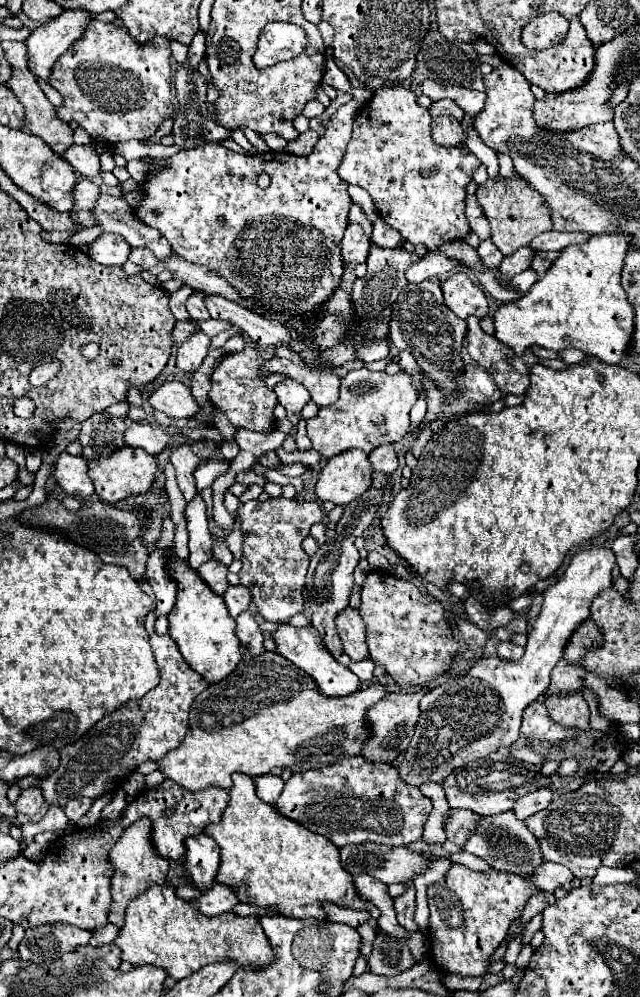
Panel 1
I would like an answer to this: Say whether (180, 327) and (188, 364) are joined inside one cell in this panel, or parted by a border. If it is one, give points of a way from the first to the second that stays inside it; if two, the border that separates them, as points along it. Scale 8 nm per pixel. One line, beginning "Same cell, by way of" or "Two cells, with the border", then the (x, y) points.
Two cells, with the border (180, 344), (186, 342), (193, 334), (202, 332)

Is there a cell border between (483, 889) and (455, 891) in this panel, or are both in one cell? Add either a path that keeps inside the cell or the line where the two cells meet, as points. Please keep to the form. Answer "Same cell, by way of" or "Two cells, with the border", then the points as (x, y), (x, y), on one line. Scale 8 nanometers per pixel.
Same cell, by way of (469, 889)

